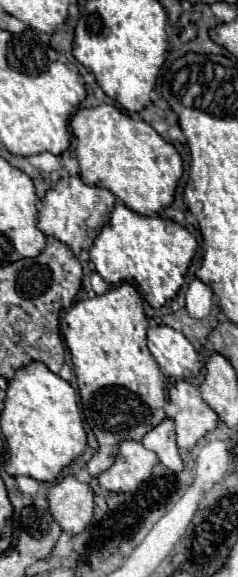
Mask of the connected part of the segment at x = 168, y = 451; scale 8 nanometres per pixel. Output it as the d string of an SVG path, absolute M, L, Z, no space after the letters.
M171 419L161 421L161 425L151 429L143 437L141 443L143 443L145 449L151 449L153 453L157 453L159 463L165 465L169 471L179 473L183 469L183 461L181 461L177 445L175 445L175 429L173 429L173 421Z

